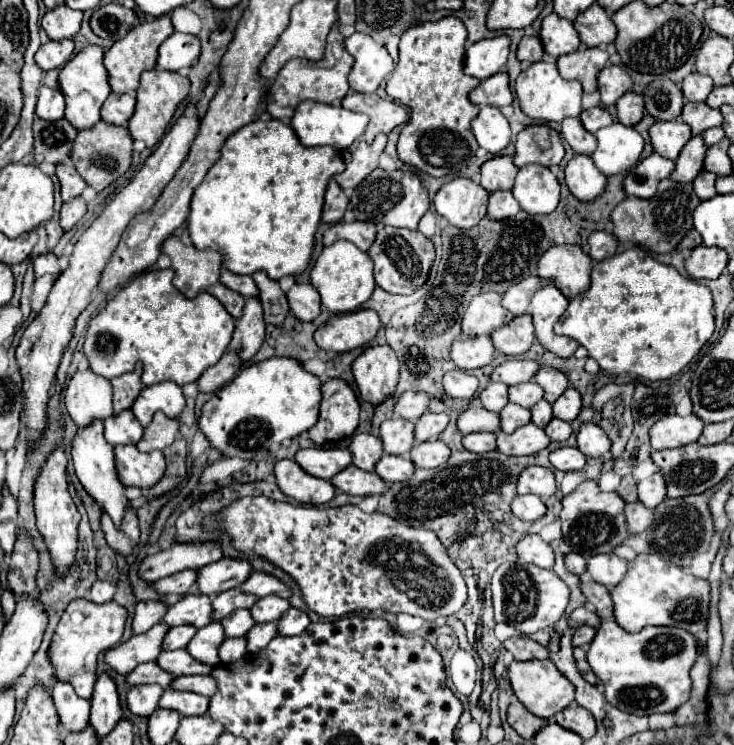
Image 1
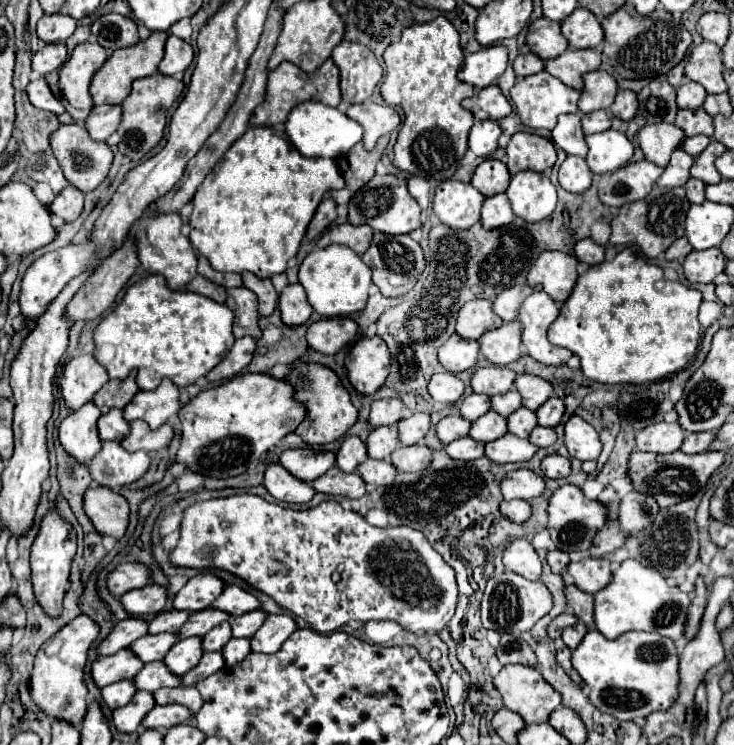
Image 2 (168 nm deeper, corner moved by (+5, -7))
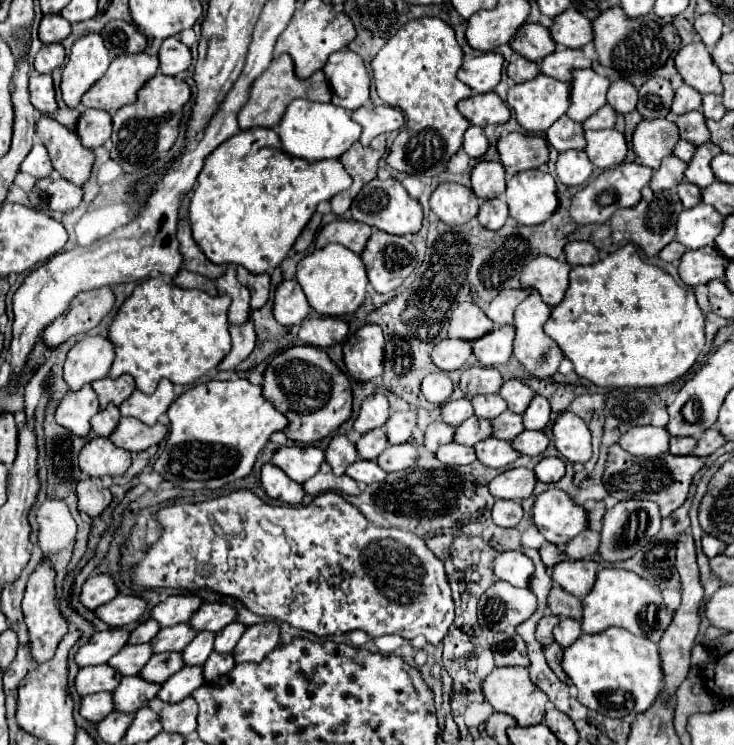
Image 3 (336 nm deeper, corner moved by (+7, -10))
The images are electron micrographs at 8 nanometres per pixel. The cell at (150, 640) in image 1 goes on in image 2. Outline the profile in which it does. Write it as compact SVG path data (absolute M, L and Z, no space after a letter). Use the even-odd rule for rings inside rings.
M126 647L114 655L98 657L92 665L92 679L98 687L106 687L122 679L132 679L142 667L142 661L138 661L138 657L134 657L134 653Z

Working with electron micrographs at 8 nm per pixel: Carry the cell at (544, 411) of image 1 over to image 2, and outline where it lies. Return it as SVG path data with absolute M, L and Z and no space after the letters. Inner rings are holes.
M520 407L518 411L514 411L508 419L508 425L510 425L510 433L518 435L518 437L530 437L532 429L538 425L536 421L536 411L532 409L526 409L526 407Z

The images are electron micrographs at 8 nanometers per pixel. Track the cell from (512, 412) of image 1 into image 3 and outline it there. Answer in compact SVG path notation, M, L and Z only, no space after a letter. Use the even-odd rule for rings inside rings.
M470 416L454 432L454 442L464 444L464 446L474 446L476 442L480 442L480 440L484 440L488 436L492 436L490 422L482 420L482 418L476 418L476 416Z

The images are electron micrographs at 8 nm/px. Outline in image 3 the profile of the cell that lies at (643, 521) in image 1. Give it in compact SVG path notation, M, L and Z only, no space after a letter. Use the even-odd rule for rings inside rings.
M584 530L584 532L580 532L580 536L568 540L564 552L572 560L582 560L582 558L596 554L598 544L600 544L600 534L594 530Z

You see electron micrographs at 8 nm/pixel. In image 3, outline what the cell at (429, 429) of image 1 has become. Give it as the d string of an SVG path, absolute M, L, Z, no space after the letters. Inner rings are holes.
M394 412L386 422L386 434L390 444L404 444L412 436L412 430L416 428L416 412Z

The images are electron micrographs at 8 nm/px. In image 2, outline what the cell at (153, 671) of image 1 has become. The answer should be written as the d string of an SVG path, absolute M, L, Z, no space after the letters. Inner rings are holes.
M120 681L120 683L114 683L114 685L108 685L102 689L102 697L106 701L106 705L110 709L118 709L126 703L130 703L130 699L136 695L136 689L134 689L134 681Z

